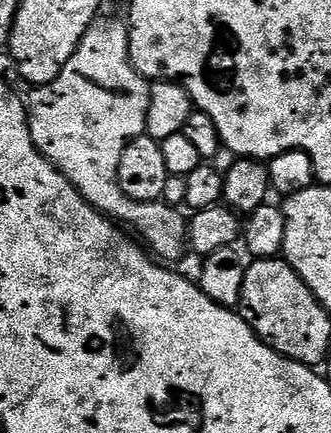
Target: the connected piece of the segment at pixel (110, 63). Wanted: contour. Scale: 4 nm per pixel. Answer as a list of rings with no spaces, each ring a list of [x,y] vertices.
[[[103,16],[91,23],[81,44],[77,44],[77,52],[69,56],[69,64],[61,68],[57,80],[34,87],[31,95],[26,95],[27,123],[35,147],[65,175],[90,206],[134,231],[160,263],[175,264],[171,262],[179,262],[189,254],[188,219],[184,211],[162,200],[129,200],[129,196],[121,192],[121,184],[117,184],[121,152],[147,129],[150,91],[151,82],[138,74],[131,63],[126,21]]]

